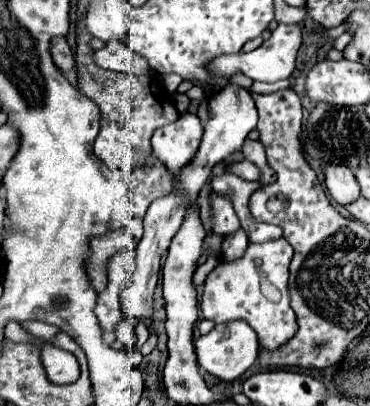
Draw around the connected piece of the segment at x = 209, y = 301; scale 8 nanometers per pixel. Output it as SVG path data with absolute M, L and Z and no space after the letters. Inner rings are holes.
M280 237L264 243L250 243L242 257L234 261L220 261L206 275L204 293L200 301L202 315L214 323L246 321L256 331L258 347L262 347L262 351L280 349L298 331L288 291L290 259L292 259L292 247L288 241Z

